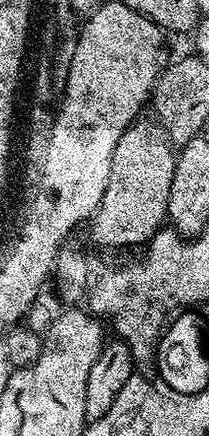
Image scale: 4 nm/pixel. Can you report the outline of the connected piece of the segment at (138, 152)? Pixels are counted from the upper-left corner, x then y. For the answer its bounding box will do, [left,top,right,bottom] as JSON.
[90,121,176,248]

